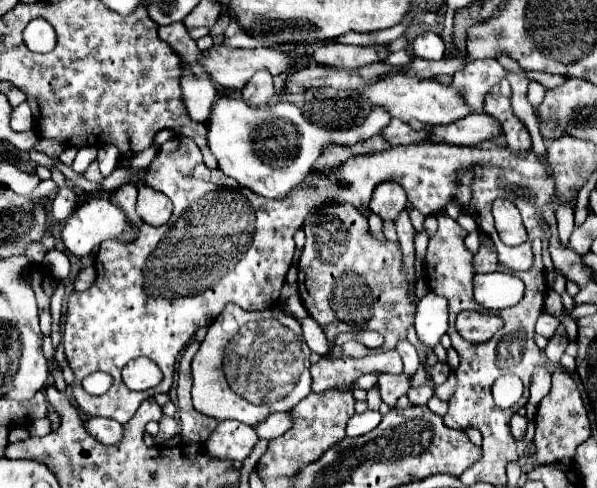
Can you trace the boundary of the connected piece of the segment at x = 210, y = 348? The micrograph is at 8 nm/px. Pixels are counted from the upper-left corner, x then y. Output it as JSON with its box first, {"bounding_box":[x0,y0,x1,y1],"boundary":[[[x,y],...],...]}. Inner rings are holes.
{"bounding_box":[192,304,306,426],"boundary":[[[228,304],[224,308],[224,312],[212,322],[212,326],[208,328],[208,334],[198,350],[198,354],[194,356],[192,360],[192,376],[194,376],[194,386],[192,386],[192,402],[194,402],[194,408],[200,412],[200,414],[206,414],[210,418],[216,418],[218,422],[222,420],[240,420],[248,426],[256,426],[260,422],[264,422],[264,418],[268,418],[268,414],[272,412],[285,412],[292,410],[292,406],[296,406],[296,402],[300,402],[304,396],[306,396],[306,390],[296,390],[296,394],[284,394],[284,398],[280,398],[280,402],[274,402],[268,404],[268,402],[262,402],[260,406],[252,404],[252,402],[244,402],[244,398],[240,398],[240,394],[236,394],[226,378],[224,378],[224,370],[222,370],[222,360],[224,360],[224,346],[228,346],[228,338],[232,338],[232,334],[236,334],[236,330],[240,330],[240,326],[244,326],[246,322],[254,322],[254,320],[260,320],[264,316],[272,316],[272,314],[264,314],[264,312],[248,312],[248,310],[242,310],[240,306],[236,304]],[[228,386],[228,394],[222,394],[226,392]]]}

